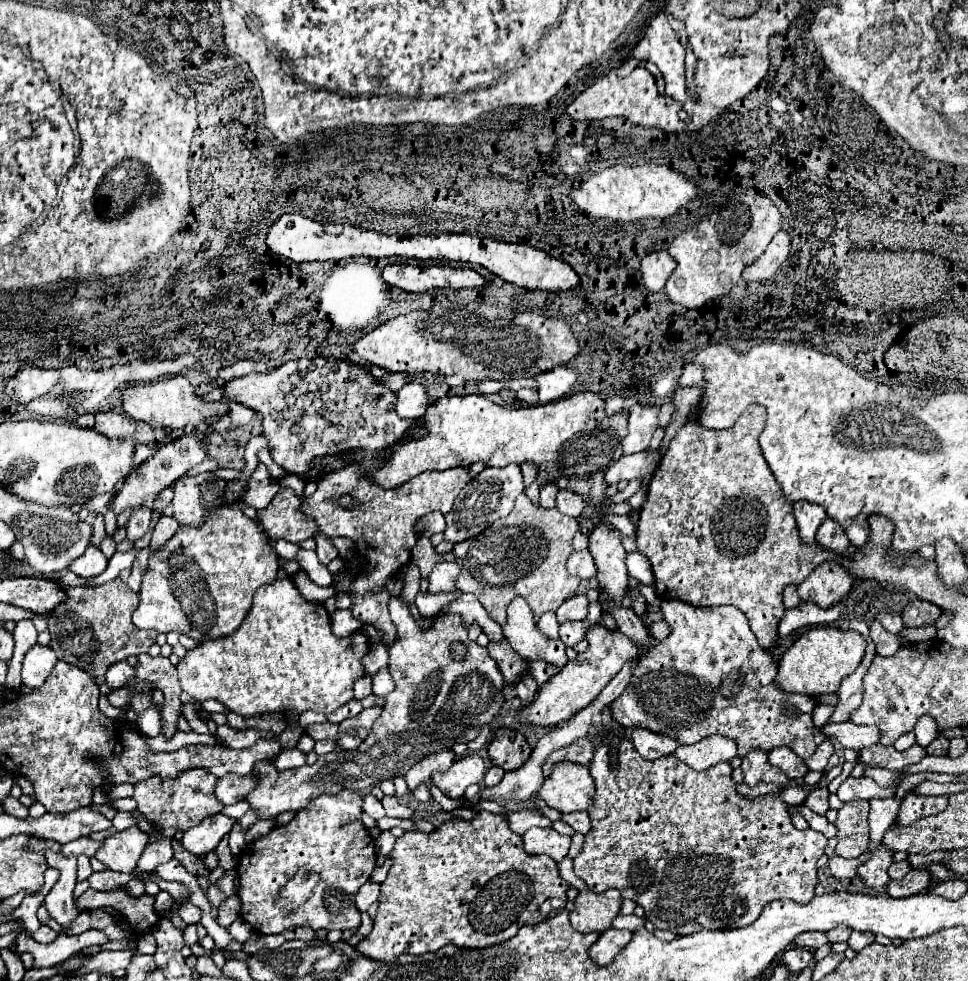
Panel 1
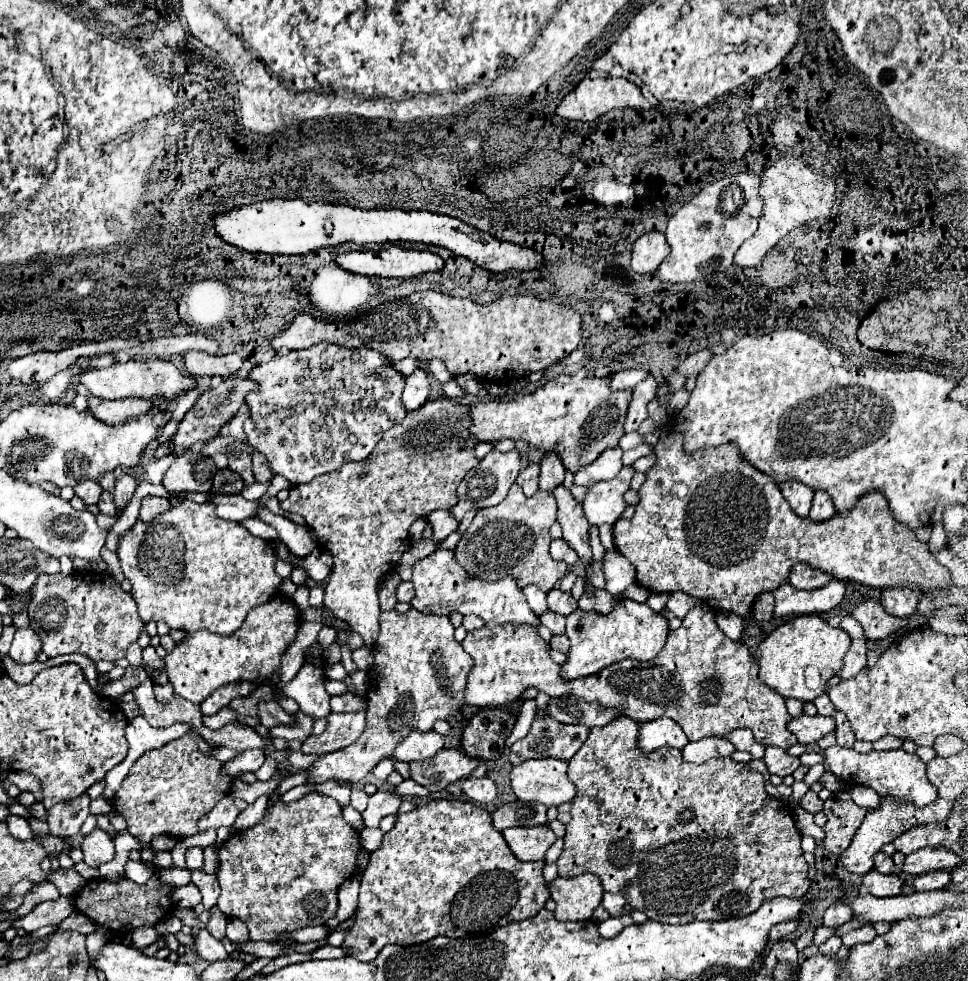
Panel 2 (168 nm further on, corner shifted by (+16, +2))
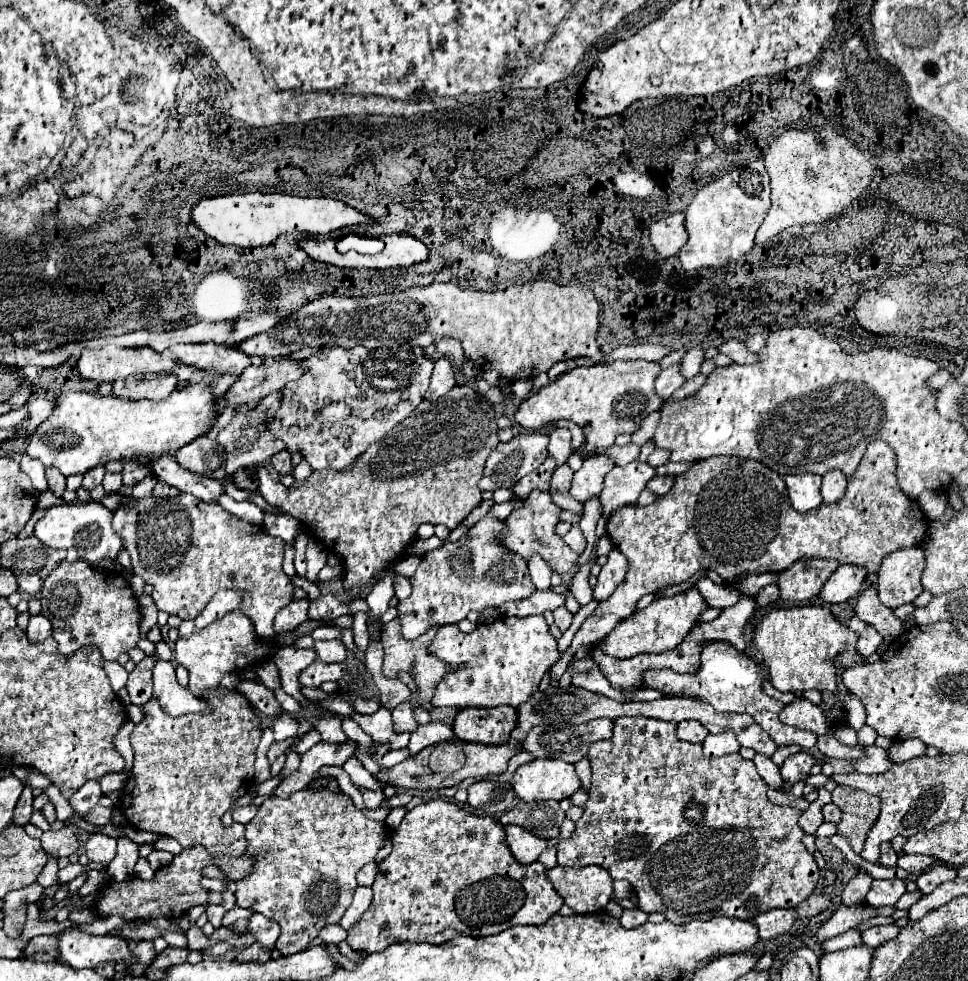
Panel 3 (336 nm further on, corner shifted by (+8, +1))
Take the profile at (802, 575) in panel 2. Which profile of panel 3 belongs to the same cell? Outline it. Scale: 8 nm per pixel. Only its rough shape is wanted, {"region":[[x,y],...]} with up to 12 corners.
{"region":[[796,561],[778,575],[780,597],[818,597],[838,561]]}

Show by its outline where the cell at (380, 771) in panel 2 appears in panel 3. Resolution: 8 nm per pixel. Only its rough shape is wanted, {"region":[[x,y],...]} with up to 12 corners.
{"region":[[408,749],[384,753],[380,765],[394,767],[410,757]]}

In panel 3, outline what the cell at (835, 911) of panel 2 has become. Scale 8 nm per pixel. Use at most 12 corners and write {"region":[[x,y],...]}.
{"region":[[858,873],[842,893],[844,905],[864,903],[872,875]]}

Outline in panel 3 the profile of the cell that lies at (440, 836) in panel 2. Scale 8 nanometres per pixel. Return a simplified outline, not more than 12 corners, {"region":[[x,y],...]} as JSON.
{"region":[[408,811],[354,951],[488,937],[564,905],[504,827]]}

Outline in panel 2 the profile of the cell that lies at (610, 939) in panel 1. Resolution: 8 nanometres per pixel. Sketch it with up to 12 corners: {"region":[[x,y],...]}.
{"region":[[608,918],[598,924],[602,938],[620,934],[622,922],[618,918]]}

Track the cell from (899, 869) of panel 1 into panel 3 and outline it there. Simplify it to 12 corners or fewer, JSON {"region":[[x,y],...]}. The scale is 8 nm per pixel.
{"region":[[880,845],[880,863],[896,867],[898,855],[888,845]]}

